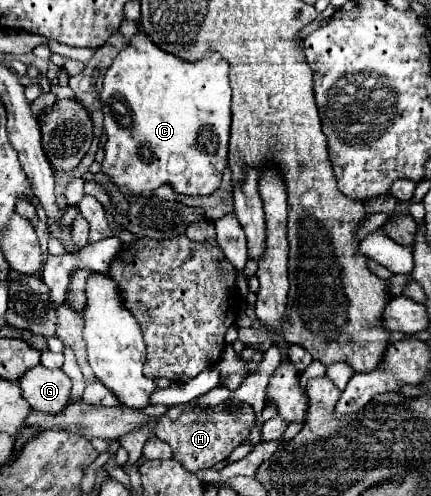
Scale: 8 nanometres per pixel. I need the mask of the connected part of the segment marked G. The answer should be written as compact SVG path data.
M45 366L31 368L17 384L23 392L23 398L37 412L59 414L73 402L71 380L61 368L55 370L49 370Z

